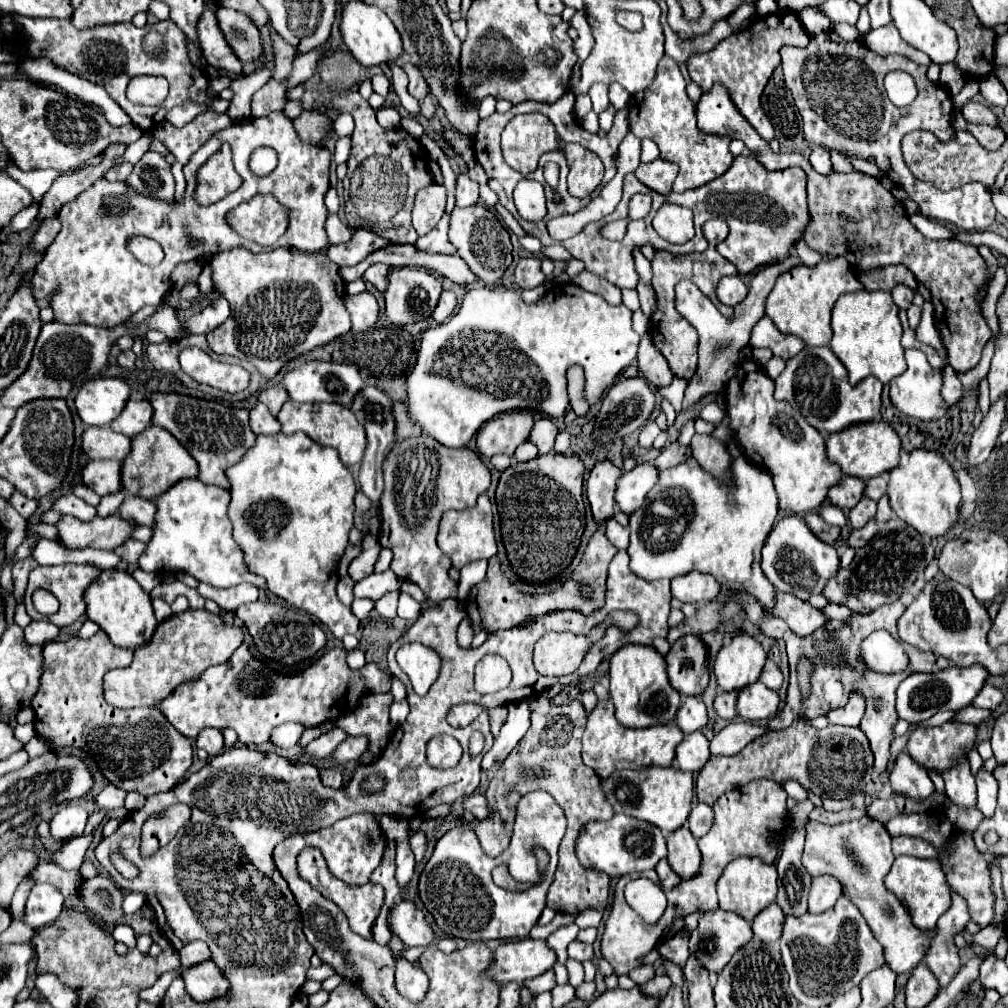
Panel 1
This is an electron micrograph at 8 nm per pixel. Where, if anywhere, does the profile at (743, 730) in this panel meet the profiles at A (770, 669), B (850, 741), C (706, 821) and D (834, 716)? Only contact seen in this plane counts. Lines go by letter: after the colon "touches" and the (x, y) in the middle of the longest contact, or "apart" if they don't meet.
A: apart
B: touches (743, 747)
C: apart
D: apart

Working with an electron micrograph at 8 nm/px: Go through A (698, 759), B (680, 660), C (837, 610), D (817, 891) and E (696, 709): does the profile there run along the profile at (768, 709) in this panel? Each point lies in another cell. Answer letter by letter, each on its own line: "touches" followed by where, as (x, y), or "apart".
A: apart
B: apart
C: apart
D: apart
E: apart

